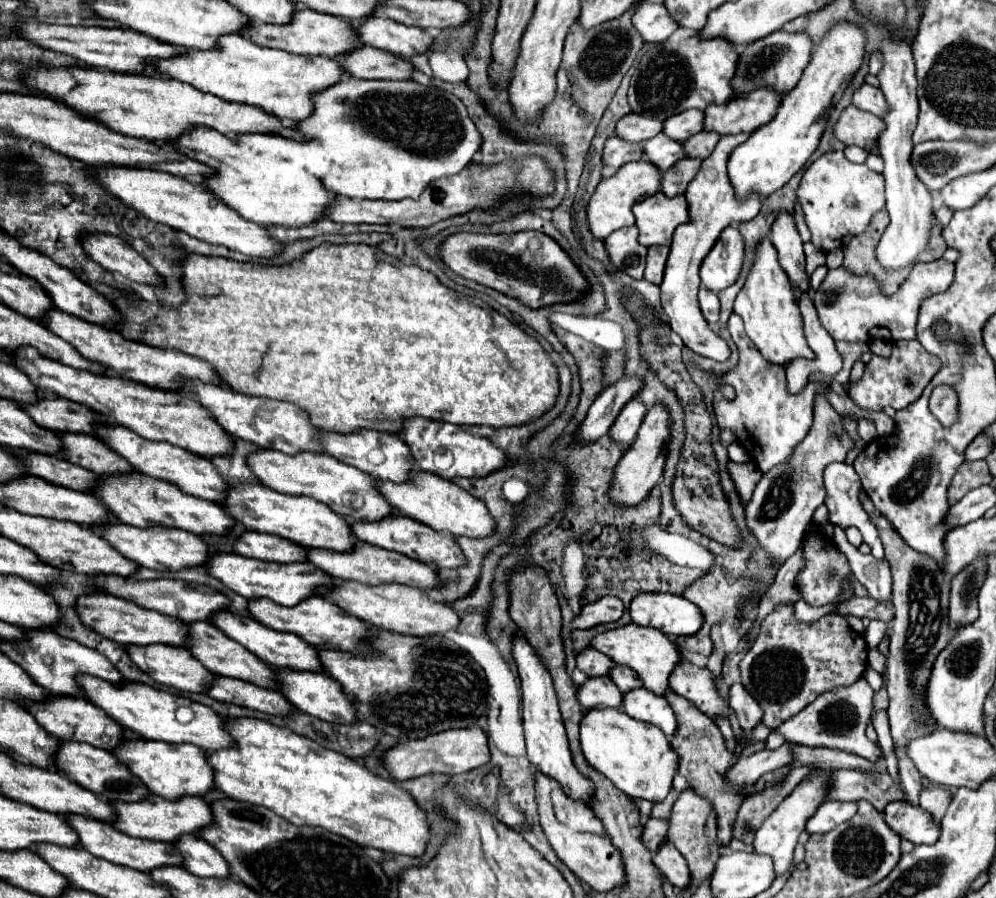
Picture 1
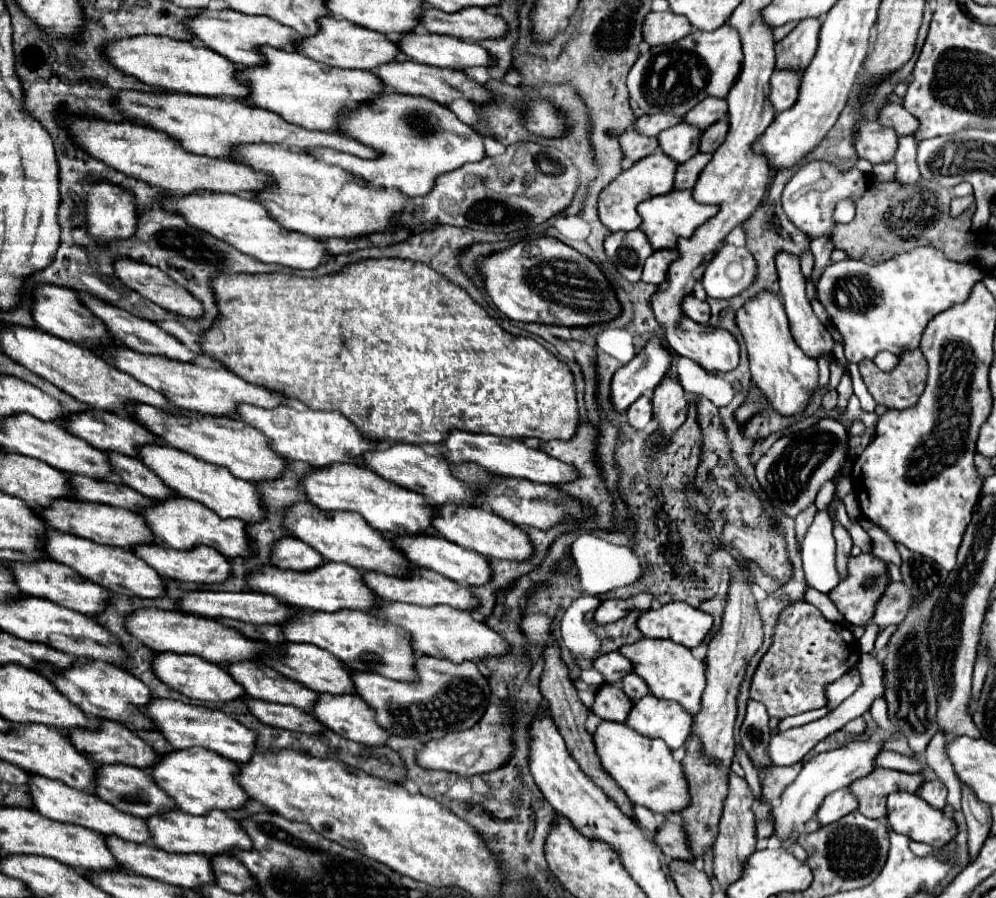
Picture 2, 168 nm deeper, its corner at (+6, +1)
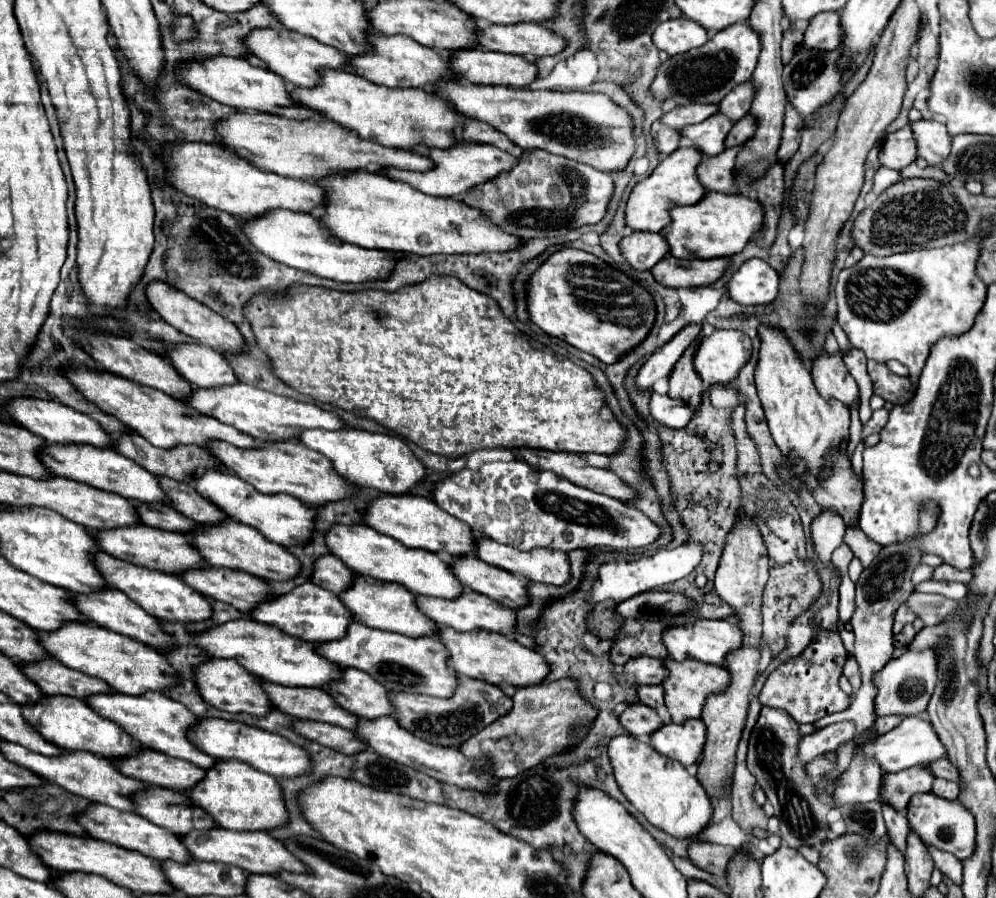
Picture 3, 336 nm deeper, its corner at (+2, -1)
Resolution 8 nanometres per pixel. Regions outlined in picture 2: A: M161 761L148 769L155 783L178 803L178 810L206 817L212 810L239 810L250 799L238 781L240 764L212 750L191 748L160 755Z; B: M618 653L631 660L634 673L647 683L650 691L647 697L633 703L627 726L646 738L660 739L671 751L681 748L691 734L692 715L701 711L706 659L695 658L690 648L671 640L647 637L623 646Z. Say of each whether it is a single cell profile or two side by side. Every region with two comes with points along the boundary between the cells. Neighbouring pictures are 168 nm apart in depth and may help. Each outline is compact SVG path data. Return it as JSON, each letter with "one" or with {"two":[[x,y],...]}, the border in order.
{"A":"one","B":{"two":[[649,693],[660,699],[677,701],[691,715]]}}

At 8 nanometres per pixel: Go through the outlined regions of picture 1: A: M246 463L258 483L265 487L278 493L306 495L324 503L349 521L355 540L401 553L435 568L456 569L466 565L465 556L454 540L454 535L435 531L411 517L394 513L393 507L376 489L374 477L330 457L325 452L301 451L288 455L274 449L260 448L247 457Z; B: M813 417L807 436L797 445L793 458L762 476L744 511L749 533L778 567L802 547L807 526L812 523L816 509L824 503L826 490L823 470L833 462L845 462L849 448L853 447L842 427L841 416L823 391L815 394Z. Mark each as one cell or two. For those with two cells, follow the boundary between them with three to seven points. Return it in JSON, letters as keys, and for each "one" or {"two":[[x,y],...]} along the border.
{"A":{"two":[[393,513],[373,520],[351,519],[349,521]]},"B":"one"}

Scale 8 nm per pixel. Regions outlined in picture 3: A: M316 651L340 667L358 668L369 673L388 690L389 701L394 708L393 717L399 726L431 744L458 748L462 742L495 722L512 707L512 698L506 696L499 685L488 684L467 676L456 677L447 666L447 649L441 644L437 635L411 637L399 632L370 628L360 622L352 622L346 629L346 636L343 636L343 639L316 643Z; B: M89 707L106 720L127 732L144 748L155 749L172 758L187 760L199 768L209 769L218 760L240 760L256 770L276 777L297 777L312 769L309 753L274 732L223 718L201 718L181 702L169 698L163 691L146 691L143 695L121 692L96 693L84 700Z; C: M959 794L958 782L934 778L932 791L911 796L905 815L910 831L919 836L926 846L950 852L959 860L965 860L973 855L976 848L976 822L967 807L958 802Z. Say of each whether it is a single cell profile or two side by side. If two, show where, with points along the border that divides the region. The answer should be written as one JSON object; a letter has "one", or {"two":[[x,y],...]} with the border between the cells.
{"A":{"two":[[456,677],[453,691],[446,697],[408,691],[388,693]]},"B":{"two":[[198,718],[187,729],[186,737],[196,747],[215,759]]},"C":{"two":[[931,793],[949,800],[957,799]]}}

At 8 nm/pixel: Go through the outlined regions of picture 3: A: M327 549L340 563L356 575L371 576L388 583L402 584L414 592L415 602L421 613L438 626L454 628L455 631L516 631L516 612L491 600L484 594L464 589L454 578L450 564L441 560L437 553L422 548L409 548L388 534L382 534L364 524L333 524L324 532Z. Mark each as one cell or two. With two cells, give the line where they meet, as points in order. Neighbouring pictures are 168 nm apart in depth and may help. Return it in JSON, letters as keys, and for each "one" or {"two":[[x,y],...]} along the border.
{"A":{"two":[[464,589],[455,598],[440,598],[435,595],[426,594],[415,595]]}}

